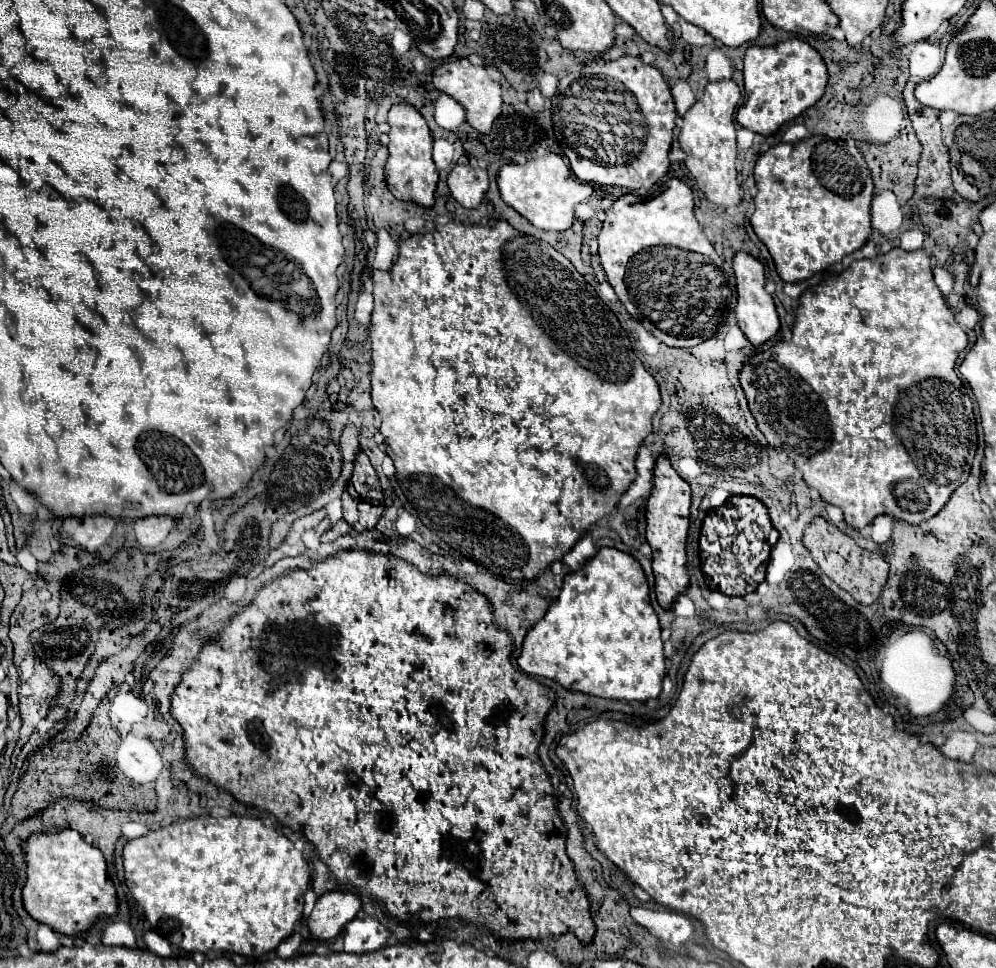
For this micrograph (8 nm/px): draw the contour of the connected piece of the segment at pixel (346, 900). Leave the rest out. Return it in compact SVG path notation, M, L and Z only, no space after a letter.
M331 891L317 899L313 913L307 917L307 927L317 939L335 939L343 927L355 919L361 909L357 893Z

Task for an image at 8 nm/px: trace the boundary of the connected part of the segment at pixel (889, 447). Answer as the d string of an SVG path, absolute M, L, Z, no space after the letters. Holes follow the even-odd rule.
M891 249L887 253L875 255L873 259L861 259L853 261L847 269L843 269L837 275L831 275L823 283L807 289L799 297L799 305L795 309L795 325L793 325L793 337L791 341L777 341L773 347L765 351L757 351L747 357L739 371L739 383L747 397L749 409L755 417L757 427L765 435L771 447L783 447L787 457L793 459L795 467L801 469L803 479L809 487L817 489L821 499L829 505L841 507L845 515L845 523L853 529L863 529L869 525L877 515L893 515L897 519L903 519L907 523L919 525L921 521L931 519L935 513L941 511L941 507L949 501L951 493L967 479L971 471L971 463L977 449L977 431L975 431L975 415L971 399L961 383L961 379L955 373L955 363L959 353L967 347L967 335L953 319L951 309L947 307L941 291L933 283L931 273L931 259L923 249L917 251L903 251L903 249ZM785 347L793 349L793 353L781 353ZM901 481L913 481L913 485L901 487L901 499L893 495L893 487Z

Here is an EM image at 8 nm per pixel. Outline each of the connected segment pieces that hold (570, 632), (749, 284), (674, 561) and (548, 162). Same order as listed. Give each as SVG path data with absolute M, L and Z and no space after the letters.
M601 547L579 571L569 573L545 617L527 631L517 665L529 675L551 677L569 691L625 701L655 699L661 693L661 681L665 677L665 655L661 627L649 603L649 585L639 561L619 549Z
M737 251L733 257L733 271L735 271L735 279L737 279L735 315L737 315L739 327L745 333L745 337L751 341L751 345L757 347L779 331L779 317L775 311L773 297L765 291L765 269L763 269L761 261L755 259L753 255L749 255L745 251Z
M665 455L655 459L653 469L653 489L647 499L645 519L647 519L647 543L653 549L653 573L655 573L655 593L659 605L669 609L671 603L679 593L683 593L689 585L689 575L685 569L687 555L685 555L685 541L689 529L689 507L691 507L691 491L687 481L683 481L677 471L671 467Z
M545 153L543 157L529 159L523 165L521 163L503 165L497 175L497 185L507 205L519 211L537 229L545 229L545 231L569 229L573 223L573 207L585 201L593 193L593 187L589 183L583 183L577 177L573 177L571 169L557 153Z

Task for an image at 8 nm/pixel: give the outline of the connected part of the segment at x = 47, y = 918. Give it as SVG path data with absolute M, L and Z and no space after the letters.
M75 829L37 831L21 843L25 855L27 879L23 885L23 907L39 923L49 925L57 933L75 935L87 931L99 915L113 915L117 909L117 895L107 877L107 863L103 853L85 843Z

